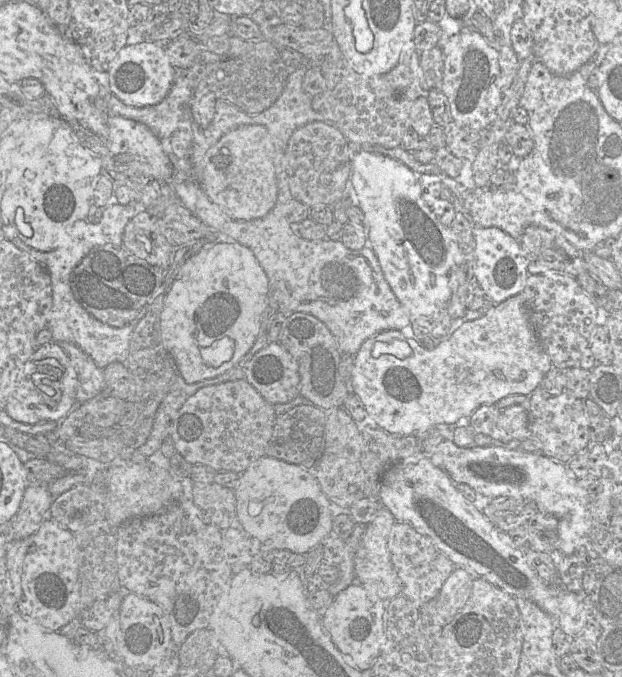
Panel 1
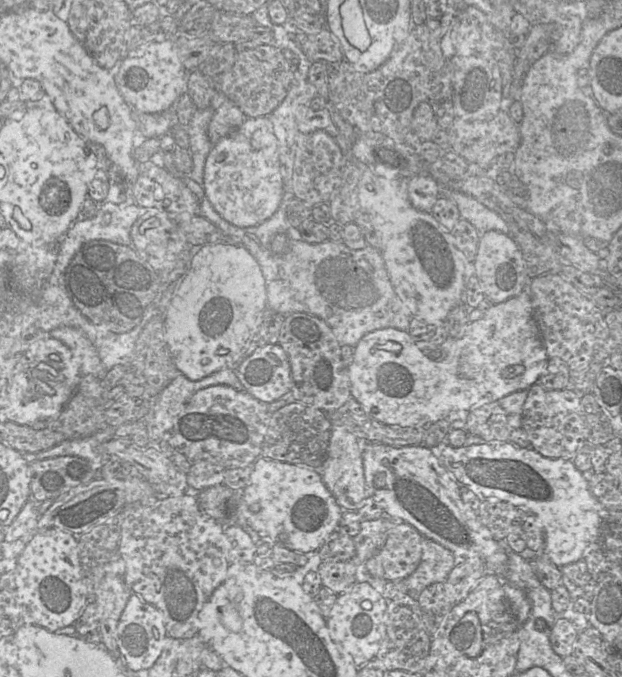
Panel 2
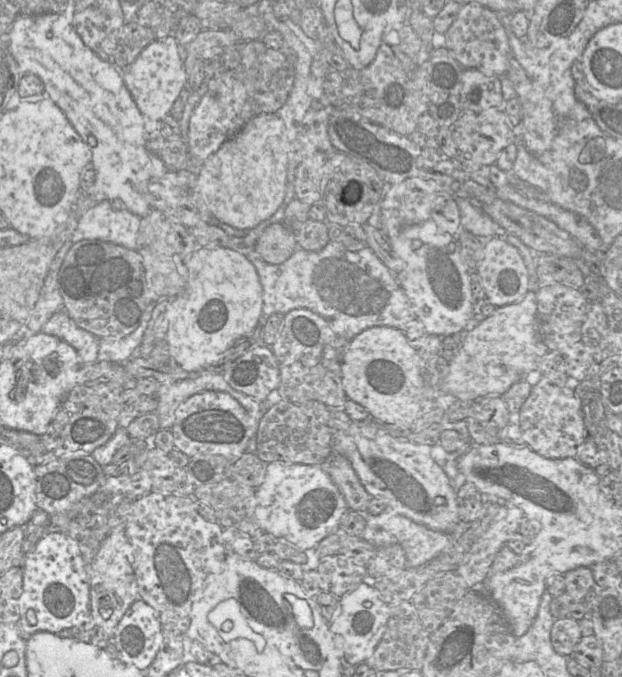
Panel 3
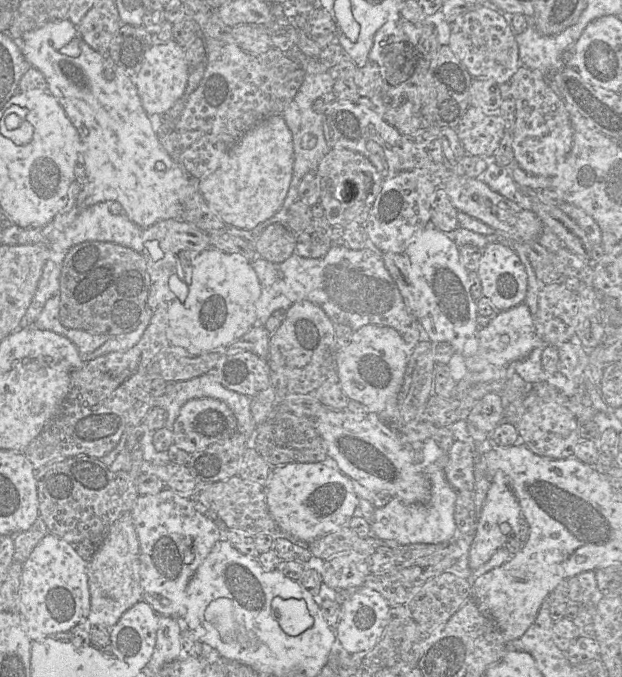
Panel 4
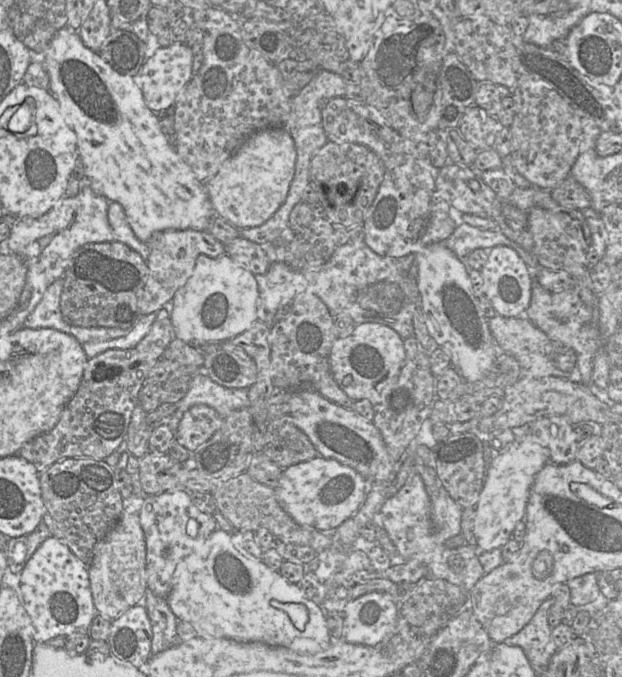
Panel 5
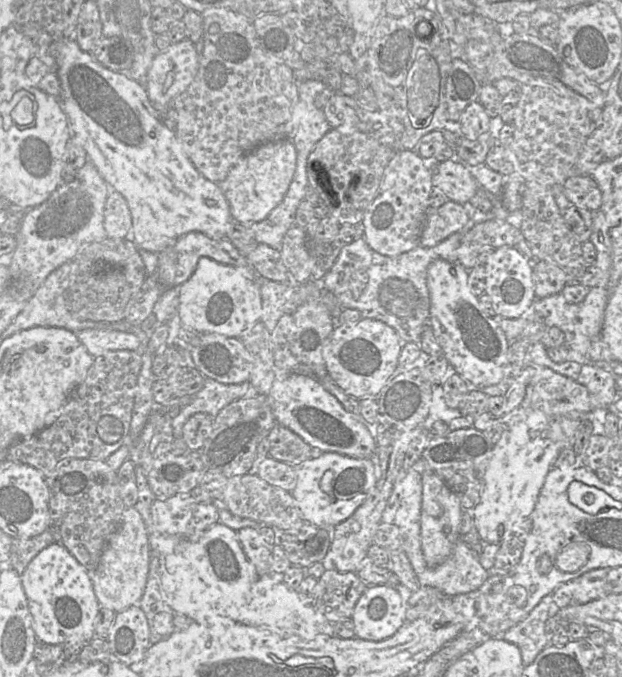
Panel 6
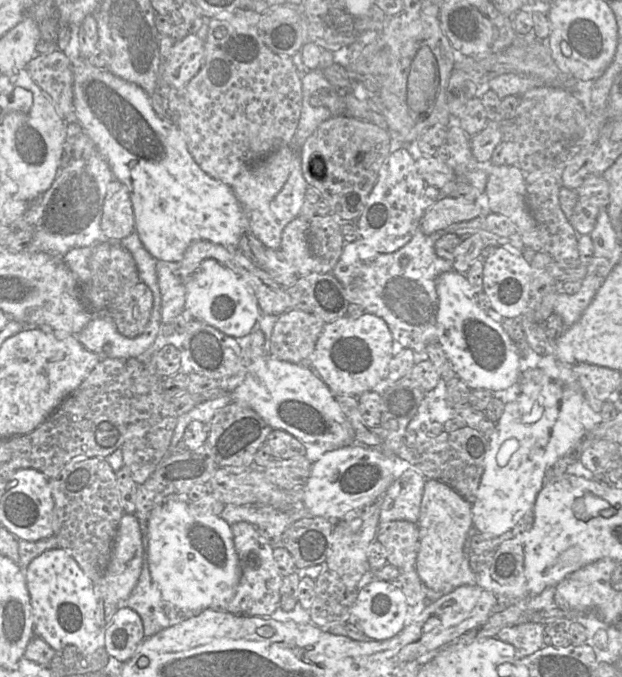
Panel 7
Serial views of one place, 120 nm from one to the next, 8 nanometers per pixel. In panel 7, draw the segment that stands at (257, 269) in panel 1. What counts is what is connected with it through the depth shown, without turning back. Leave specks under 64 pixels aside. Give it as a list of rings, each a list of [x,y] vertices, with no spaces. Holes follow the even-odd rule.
[[[215,259],[204,260],[197,271],[185,279],[185,310],[187,317],[204,322],[220,332],[241,338],[259,328],[260,307],[257,298],[242,277]]]

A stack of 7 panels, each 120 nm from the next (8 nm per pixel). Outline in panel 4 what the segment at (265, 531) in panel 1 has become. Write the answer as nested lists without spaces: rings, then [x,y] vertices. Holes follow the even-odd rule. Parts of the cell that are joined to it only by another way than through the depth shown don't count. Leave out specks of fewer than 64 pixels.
[[[323,462],[276,466],[265,490],[268,509],[279,528],[302,544],[347,525],[360,499],[354,481]]]

